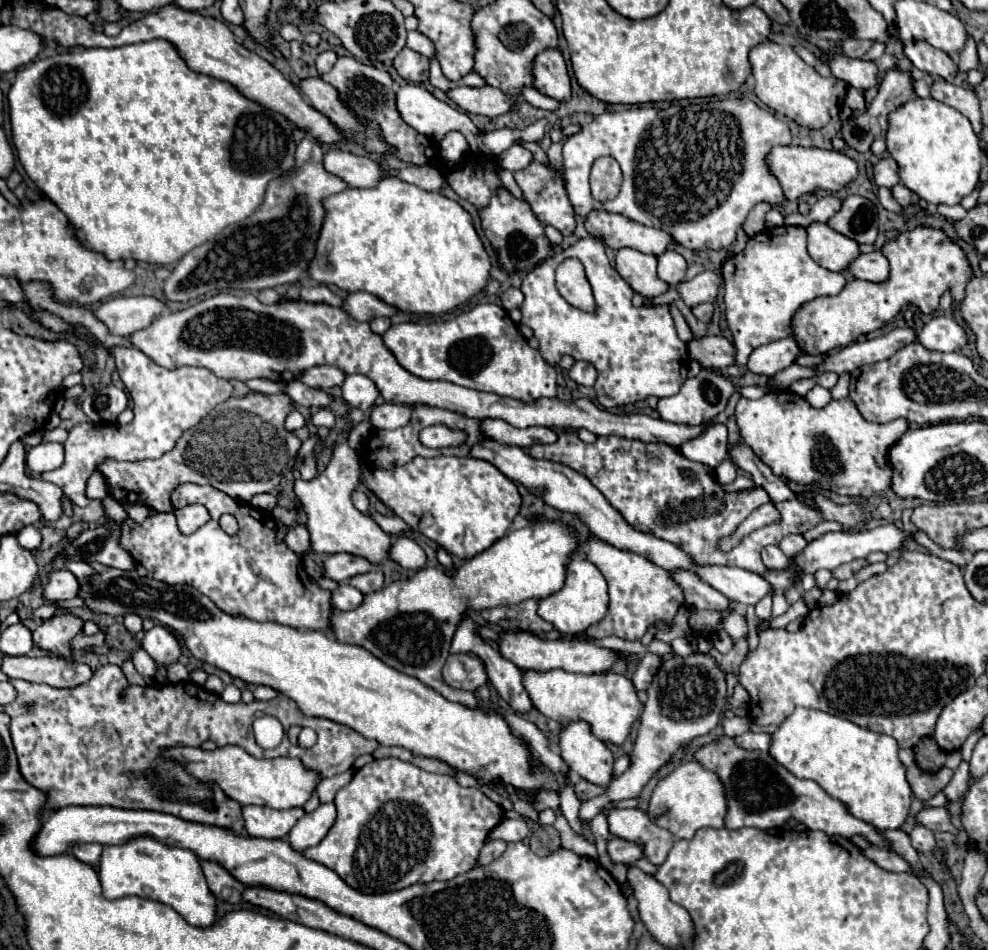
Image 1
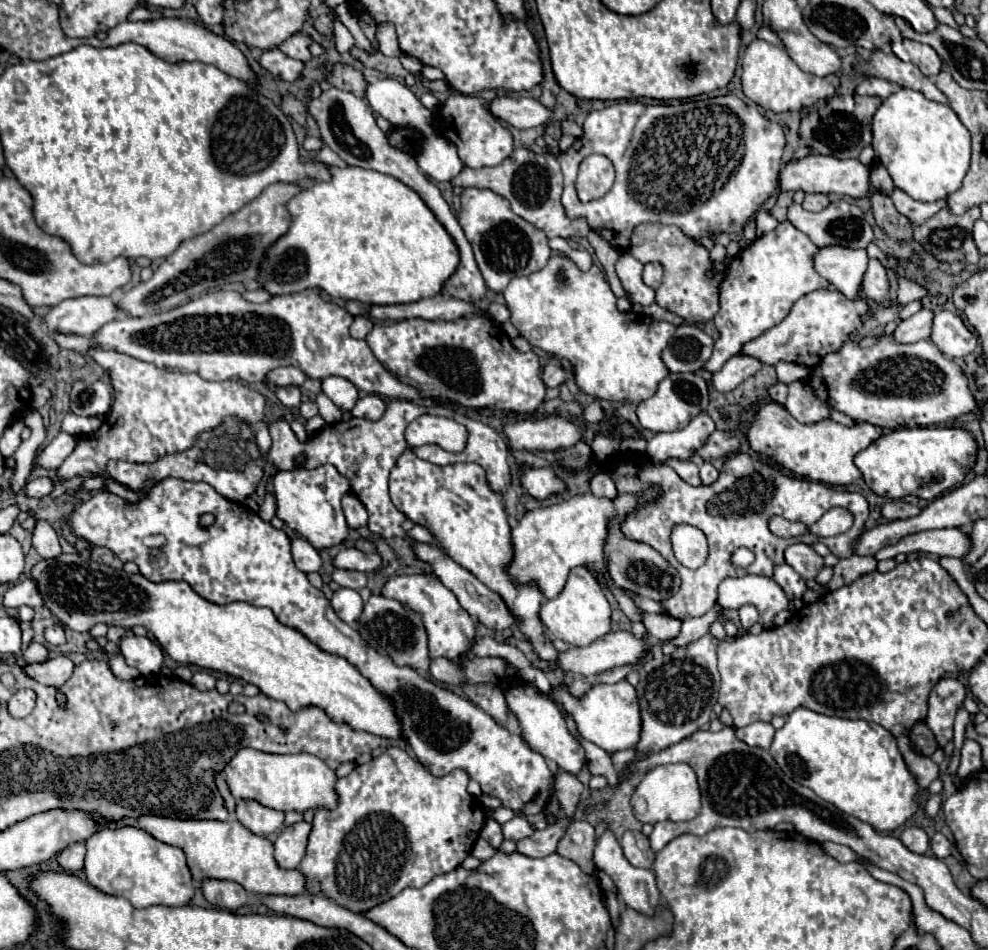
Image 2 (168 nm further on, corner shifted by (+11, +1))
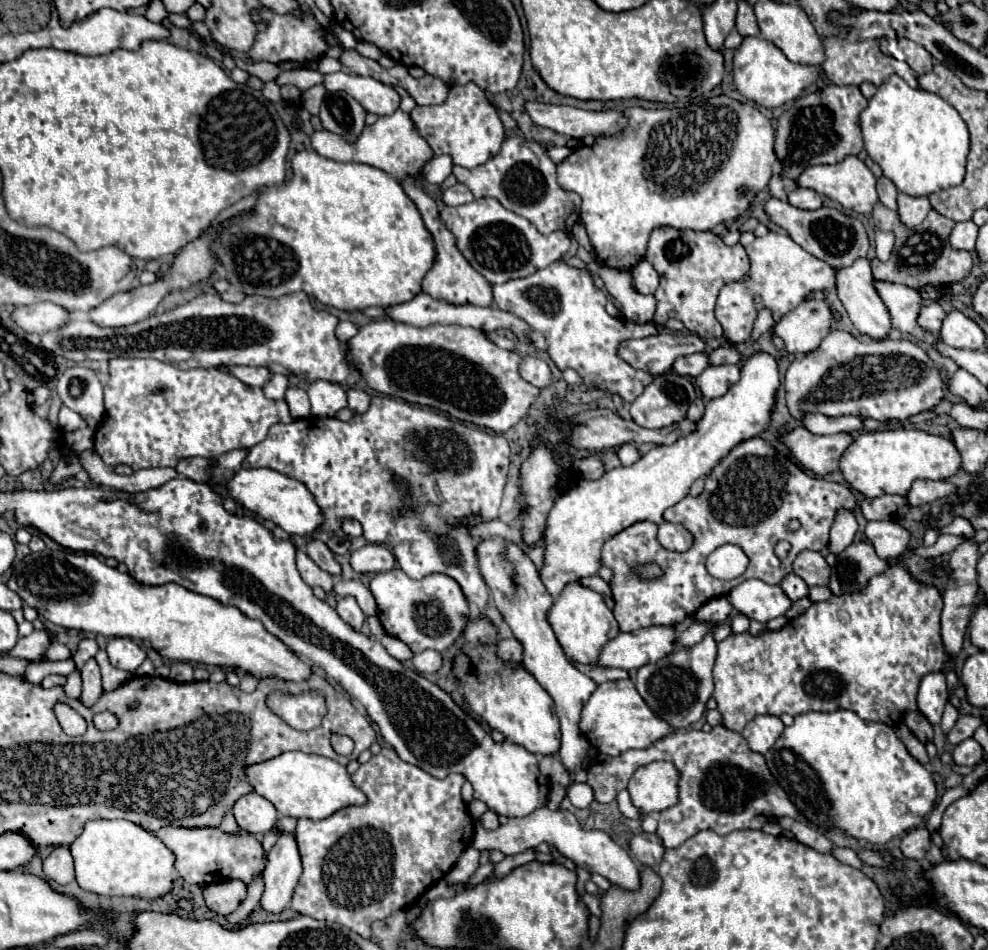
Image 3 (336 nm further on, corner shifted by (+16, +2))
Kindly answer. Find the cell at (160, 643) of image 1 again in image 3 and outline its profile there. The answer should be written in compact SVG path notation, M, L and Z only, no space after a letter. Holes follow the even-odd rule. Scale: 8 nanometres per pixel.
M114 637L114 639L110 639L108 647L106 647L106 653L108 653L108 659L110 659L110 663L114 667L130 671L130 673L134 673L142 665L142 661L146 659L146 651L140 649L128 637Z

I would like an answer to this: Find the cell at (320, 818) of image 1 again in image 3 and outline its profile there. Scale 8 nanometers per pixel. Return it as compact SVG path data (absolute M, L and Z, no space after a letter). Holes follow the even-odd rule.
M294 835L278 837L276 845L268 853L268 863L264 869L266 887L260 899L262 909L268 913L282 913L290 905L300 873L302 863Z

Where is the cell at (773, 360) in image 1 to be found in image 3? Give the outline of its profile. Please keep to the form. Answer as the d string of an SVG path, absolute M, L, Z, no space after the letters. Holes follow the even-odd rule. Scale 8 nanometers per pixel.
M710 365L706 367L698 377L696 385L702 391L704 399L716 399L722 397L730 385L734 385L740 379L738 365Z

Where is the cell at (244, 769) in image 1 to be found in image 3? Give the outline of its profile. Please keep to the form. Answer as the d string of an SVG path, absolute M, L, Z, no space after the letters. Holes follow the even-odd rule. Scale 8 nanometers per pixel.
M288 751L270 761L246 767L248 781L254 785L254 791L274 803L280 815L294 819L312 819L320 821L348 805L364 805L364 793L352 783L350 773L338 761L320 755L306 755L302 751Z

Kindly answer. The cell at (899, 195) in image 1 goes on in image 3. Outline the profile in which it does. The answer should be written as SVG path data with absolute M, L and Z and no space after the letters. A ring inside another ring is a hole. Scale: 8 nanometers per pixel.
M906 193L898 195L898 215L900 215L902 223L908 227L920 225L930 209L932 209L932 205L926 197L912 197Z

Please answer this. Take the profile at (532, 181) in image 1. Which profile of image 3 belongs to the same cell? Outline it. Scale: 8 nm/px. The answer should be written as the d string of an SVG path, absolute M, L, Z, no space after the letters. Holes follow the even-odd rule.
M508 135L502 143L500 153L490 157L484 165L478 165L474 169L454 167L454 177L458 183L466 185L474 197L498 199L506 209L534 223L544 235L552 231L570 231L572 225L580 219L580 197L576 193L564 191L558 185L556 165L546 155L546 147L520 135Z

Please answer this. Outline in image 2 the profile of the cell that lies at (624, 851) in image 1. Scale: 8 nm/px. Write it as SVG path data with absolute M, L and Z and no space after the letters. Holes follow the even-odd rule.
M627 830L623 834L623 838L619 840L621 848L623 848L623 854L625 858L633 864L633 866L639 866L639 868L651 868L653 866L653 860L655 860L655 854L651 852L649 848L649 838L645 840L645 836L641 832L631 832ZM645 844L647 844L647 860L645 860Z

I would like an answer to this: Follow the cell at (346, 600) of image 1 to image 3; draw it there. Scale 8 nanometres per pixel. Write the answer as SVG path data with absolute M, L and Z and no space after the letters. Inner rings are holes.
M342 597L338 601L338 607L336 607L336 613L356 631L362 631L364 623L366 623L366 615L362 613L362 609L358 607L356 599L354 597Z

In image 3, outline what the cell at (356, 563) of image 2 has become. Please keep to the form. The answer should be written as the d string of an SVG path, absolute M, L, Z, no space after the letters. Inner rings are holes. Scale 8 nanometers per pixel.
M366 545L358 551L352 551L350 563L358 573L378 573L392 571L396 567L396 557L384 545Z

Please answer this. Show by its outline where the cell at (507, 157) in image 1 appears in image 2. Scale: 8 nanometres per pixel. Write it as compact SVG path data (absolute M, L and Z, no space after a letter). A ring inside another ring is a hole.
M449 96L439 112L439 134L457 146L465 166L499 166L513 152L513 136L487 108L485 100L475 96Z

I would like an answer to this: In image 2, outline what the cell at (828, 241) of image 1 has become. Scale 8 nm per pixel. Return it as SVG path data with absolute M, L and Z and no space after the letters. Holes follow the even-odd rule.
M823 246L813 256L817 274L829 280L847 298L861 296L861 278L867 268L865 250L849 250L845 246Z

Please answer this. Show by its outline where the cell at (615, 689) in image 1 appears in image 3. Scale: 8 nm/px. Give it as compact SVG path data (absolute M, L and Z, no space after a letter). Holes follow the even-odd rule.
M630 679L600 683L582 709L580 729L586 735L586 739L604 755L620 755L628 749L646 749L654 741L660 741L666 735L674 733L668 721L664 721L662 717L652 713L652 709L648 709L646 701L640 697Z

